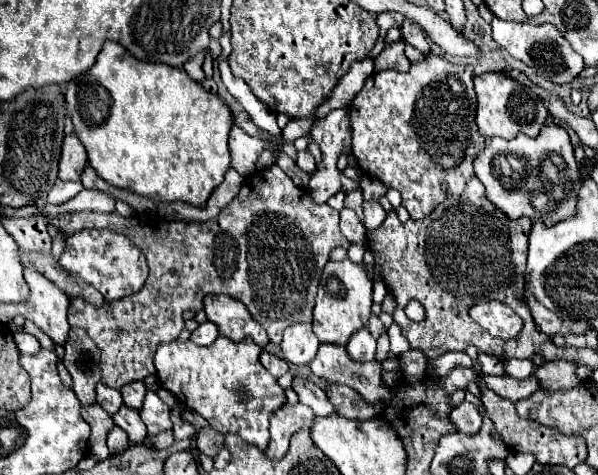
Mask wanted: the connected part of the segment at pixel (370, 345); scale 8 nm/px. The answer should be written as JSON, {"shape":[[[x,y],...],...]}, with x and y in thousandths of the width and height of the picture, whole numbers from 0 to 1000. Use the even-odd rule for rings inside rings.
{"shape":[[[605,691],[599,695],[599,703],[592,703],[592,712],[585,712],[579,737],[592,762],[619,762],[629,745],[629,716],[615,699],[615,691]]]}

